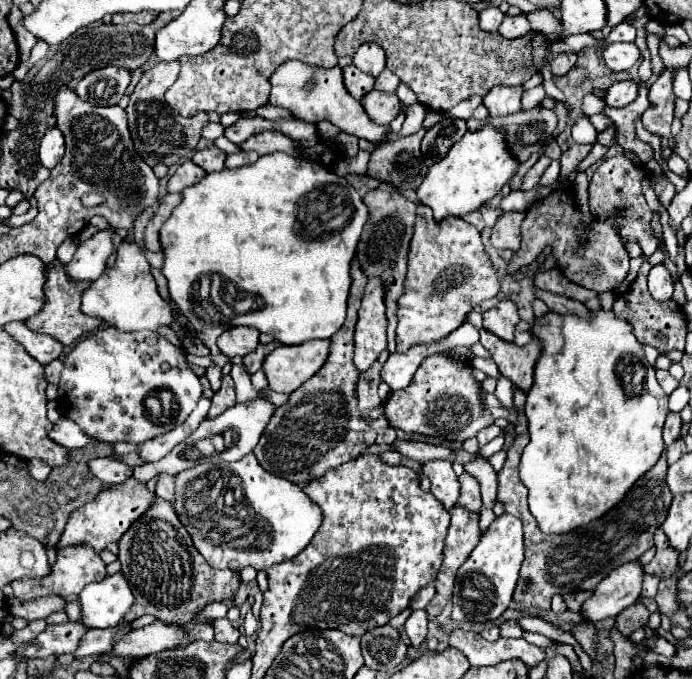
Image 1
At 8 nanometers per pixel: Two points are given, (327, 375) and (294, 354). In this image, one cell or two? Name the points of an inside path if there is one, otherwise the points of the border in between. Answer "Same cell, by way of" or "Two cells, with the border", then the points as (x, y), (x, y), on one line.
Two cells, with the border (289, 395), (299, 389), (305, 381), (311, 379), (325, 364), (325, 361), (329, 358), (332, 345), (330, 338)

